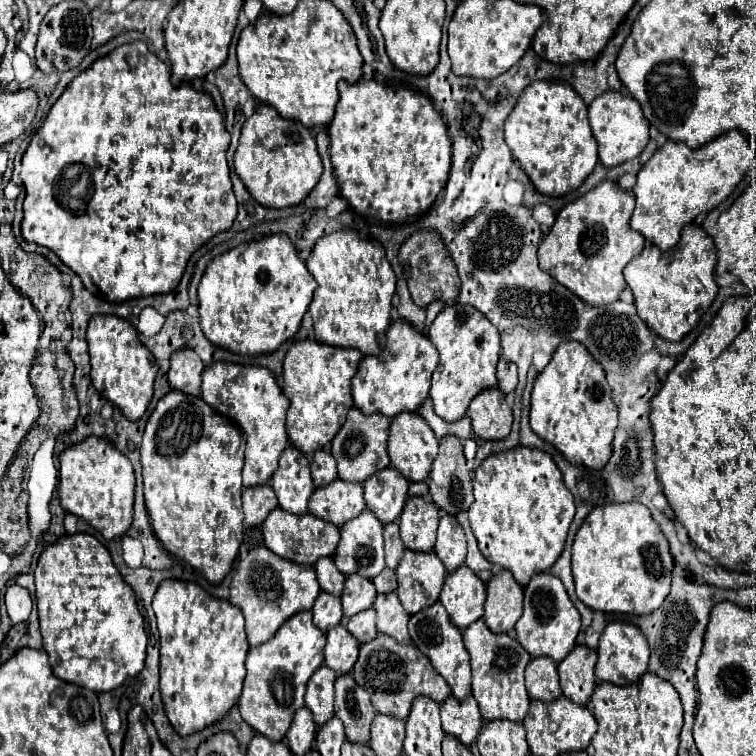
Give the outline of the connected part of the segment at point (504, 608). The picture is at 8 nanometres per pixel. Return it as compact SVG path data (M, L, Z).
M494 570L490 582L486 584L486 604L484 604L484 622L492 632L510 632L514 628L514 624L518 622L518 618L522 616L522 586L514 580L510 570Z

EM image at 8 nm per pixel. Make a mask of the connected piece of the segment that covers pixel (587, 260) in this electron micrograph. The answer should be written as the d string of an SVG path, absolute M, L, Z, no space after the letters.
M602 180L596 184L590 192L576 198L574 202L566 204L558 214L556 222L550 228L550 232L544 236L540 248L538 248L538 262L540 268L550 274L554 280L558 280L562 286L566 286L570 292L574 292L578 298L582 298L590 306L606 306L610 302L618 300L618 294L626 288L624 280L624 268L642 252L644 248L644 236L634 232L630 228L630 216L634 212L634 196L626 190L622 190L612 180Z

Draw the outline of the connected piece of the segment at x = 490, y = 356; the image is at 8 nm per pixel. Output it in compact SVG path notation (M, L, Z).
M448 304L428 328L428 338L440 354L438 368L432 376L430 398L434 410L444 420L458 420L466 414L470 400L484 388L496 386L496 364L500 352L500 336L492 322L474 306Z

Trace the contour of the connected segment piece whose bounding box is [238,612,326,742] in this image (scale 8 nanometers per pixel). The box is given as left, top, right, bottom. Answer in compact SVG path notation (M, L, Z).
M298 612L288 618L274 638L250 648L246 658L246 680L242 696L238 700L242 718L262 736L278 742L286 736L292 716L304 706L306 682L316 668L324 664L322 650L326 644L326 634L312 622L312 612Z

